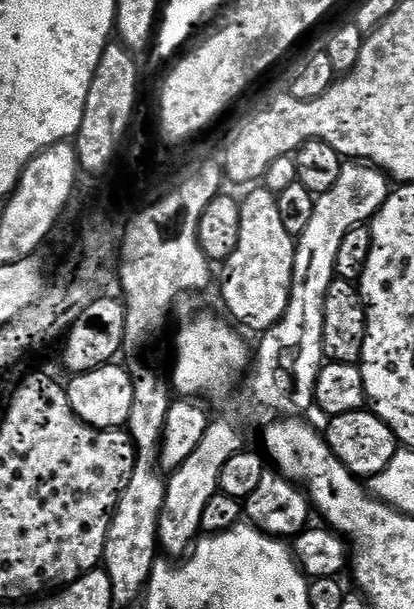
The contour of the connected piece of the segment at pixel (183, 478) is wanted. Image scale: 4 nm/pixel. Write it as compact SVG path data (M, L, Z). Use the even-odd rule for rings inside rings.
M229 417L210 420L207 431L203 431L203 439L199 439L199 447L183 459L179 468L168 474L165 483L165 499L163 511L159 515L159 531L157 539L162 550L170 553L170 558L181 559L192 550L201 533L203 511L207 503L219 492L219 474L231 455L242 452L246 448L245 433L237 421Z

